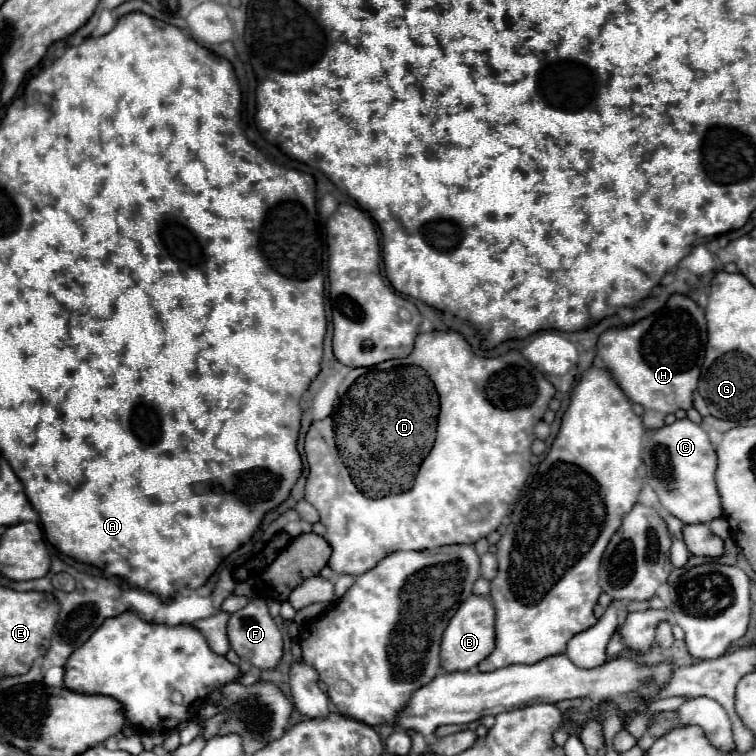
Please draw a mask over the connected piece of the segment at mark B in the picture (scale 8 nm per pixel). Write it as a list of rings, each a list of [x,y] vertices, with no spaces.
[[[472,594],[466,602],[460,604],[458,612],[452,616],[448,628],[442,634],[442,644],[440,644],[440,662],[446,672],[462,672],[472,670],[478,666],[490,652],[494,650],[494,606],[490,598],[482,598]]]

